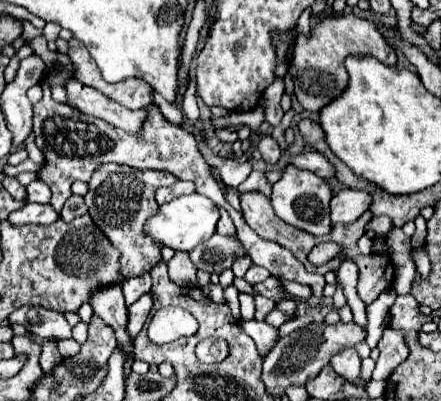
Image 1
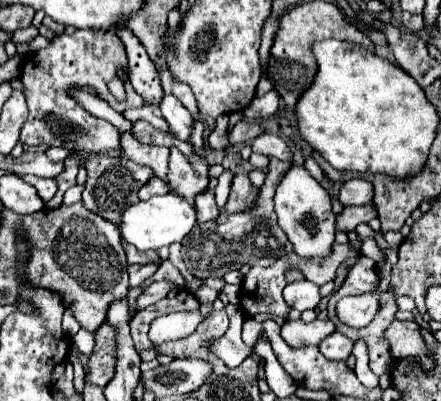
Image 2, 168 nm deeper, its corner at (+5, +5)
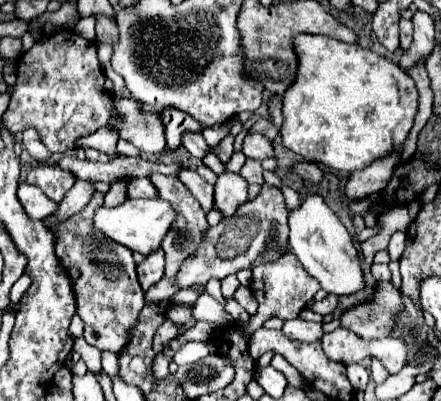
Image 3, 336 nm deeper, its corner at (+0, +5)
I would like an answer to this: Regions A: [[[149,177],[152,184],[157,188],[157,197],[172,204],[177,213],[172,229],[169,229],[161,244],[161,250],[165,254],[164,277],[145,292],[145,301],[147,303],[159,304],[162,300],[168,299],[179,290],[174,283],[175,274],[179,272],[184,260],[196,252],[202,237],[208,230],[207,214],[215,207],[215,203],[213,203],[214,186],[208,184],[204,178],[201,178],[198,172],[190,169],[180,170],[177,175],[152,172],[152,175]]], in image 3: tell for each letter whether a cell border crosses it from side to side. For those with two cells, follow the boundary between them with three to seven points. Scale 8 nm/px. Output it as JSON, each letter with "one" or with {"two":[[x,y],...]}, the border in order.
{"A":{"two":[[177,174],[179,180],[206,214]]}}

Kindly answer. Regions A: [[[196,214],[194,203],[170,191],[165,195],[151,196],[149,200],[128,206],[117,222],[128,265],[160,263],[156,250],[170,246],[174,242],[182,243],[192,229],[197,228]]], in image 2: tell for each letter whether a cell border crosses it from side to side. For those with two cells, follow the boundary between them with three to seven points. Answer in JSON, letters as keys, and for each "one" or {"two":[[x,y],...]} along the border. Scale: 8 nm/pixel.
{"A":{"two":[[122,241],[131,243],[141,251],[155,251]]}}

